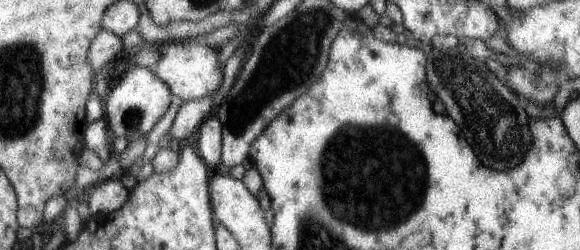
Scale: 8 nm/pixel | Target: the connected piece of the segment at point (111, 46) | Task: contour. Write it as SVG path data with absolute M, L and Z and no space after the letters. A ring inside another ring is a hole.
M101 28L88 49L87 59L94 73L106 69L113 64L123 53L122 37L106 32Z

